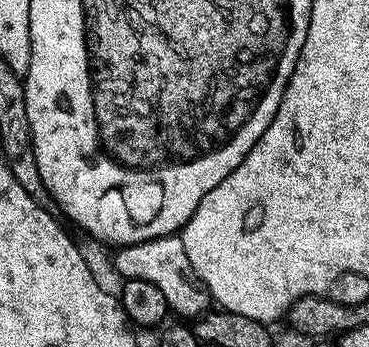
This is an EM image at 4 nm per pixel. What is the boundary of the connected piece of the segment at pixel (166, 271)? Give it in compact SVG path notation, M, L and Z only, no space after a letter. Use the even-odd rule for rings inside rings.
M181 236L157 237L156 239L141 241L135 245L123 245L115 253L118 254L114 257L114 269L119 273L119 278L148 279L148 283L156 283L156 287L160 287L160 291L164 291L164 299L170 305L171 310L182 316L179 318L188 319L184 317L190 317L189 319L197 319L211 308L212 298L210 292L206 289L205 283L196 275L192 263L188 263L188 255L184 251Z

